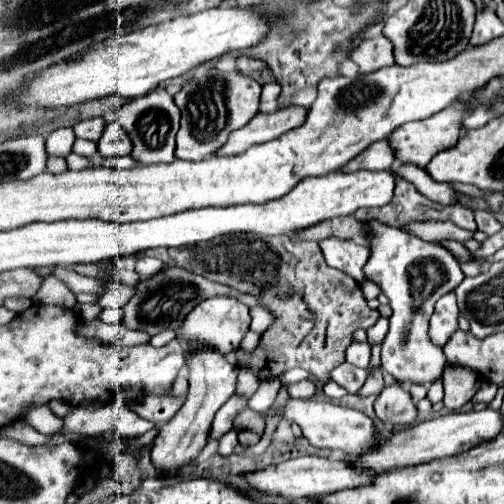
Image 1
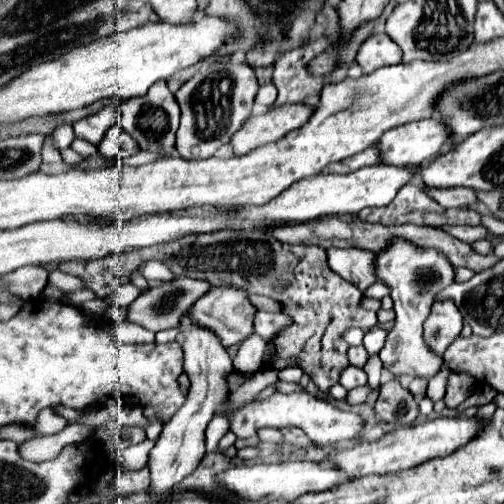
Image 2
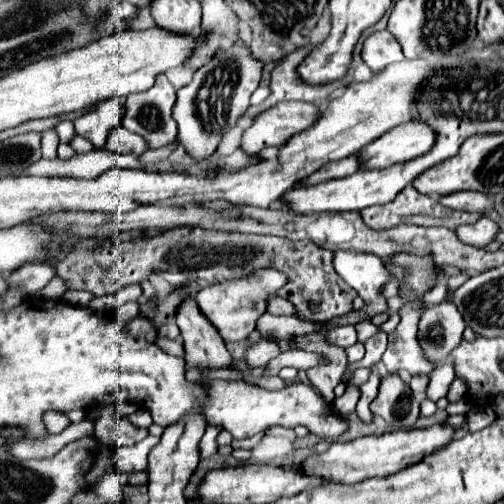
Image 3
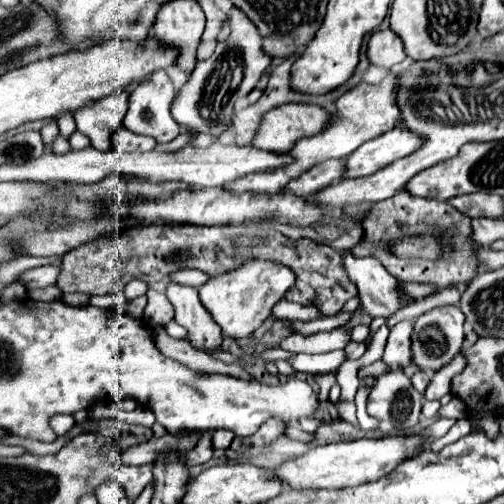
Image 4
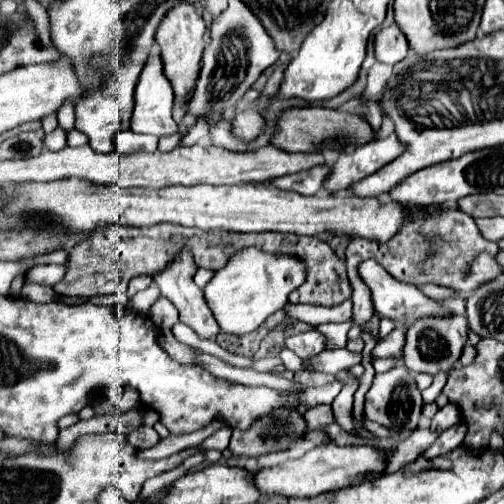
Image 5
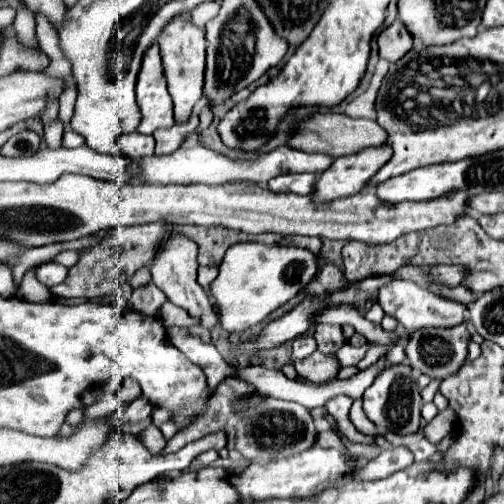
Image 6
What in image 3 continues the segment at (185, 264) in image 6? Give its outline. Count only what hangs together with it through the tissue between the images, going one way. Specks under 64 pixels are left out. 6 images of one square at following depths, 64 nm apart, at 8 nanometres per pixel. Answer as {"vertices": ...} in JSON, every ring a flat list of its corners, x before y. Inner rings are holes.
{"vertices":[[190,298,176,314,176,324,182,332,186,368,218,370,232,366,232,356,226,350,222,336,196,308,194,298]]}

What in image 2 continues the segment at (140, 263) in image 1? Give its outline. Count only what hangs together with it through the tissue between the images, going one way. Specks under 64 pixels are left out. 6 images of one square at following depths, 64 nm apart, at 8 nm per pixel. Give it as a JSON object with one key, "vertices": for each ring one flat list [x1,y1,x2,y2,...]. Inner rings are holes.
{"vertices":[[158,260,146,262,140,268,140,274,150,282,150,280,172,280,172,272]]}

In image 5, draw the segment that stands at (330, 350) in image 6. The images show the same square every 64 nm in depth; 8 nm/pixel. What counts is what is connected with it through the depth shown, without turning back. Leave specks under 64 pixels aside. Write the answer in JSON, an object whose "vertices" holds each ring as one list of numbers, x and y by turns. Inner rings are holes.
{"vertices":[[408,204,410,212,426,212,426,216,408,216,400,228,400,232,396,232,396,236,392,236,392,240,388,240,386,244,380,244,380,242,374,242,374,240,364,240,364,238,354,238,350,240,348,248,346,248,346,264,348,264,348,278,352,282,352,296,353,303,352,318,348,322,322,324,318,326,318,330,328,338,328,350,334,350,334,348,342,348,346,346,346,336,348,336,348,330,354,328,354,326,366,326,372,316,374,316,374,309,372,304,372,298,369,288,364,284,360,276,356,276,356,266,368,258,372,260,378,260,394,278,398,280,404,280,404,282,410,282,410,284,426,284,426,282,434,282,434,284,440,284,440,286,446,286,446,288,452,288,456,290,460,296,470,296,480,284,496,278,500,274,500,266,496,264,494,254,496,254,496,246,486,242,476,224,474,224,474,218,460,212,458,208,450,208,450,206,444,206,444,204,436,204,436,206,414,206,414,204],[432,240,442,240,446,244,440,244,440,246,448,246,450,242,454,244,454,252,458,250,458,260,448,260,448,264,442,264,442,276,434,276,426,264,422,264,426,258,430,258,434,254,434,244,430,244]]}

